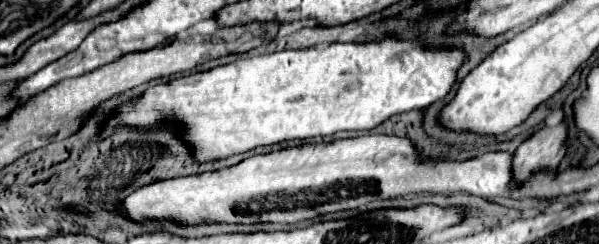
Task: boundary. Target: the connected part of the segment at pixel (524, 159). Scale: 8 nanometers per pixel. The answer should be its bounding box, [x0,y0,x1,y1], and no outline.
[514,121,568,181]

